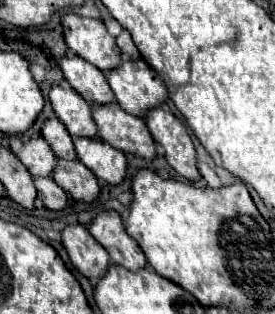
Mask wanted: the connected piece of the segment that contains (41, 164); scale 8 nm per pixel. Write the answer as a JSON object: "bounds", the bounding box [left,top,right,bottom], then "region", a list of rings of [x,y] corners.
{"bounds":[18,137,56,177],"region":[[[34,137],[24,143],[22,151],[18,153],[18,159],[34,177],[50,177],[56,165],[56,155],[42,137]]]}

